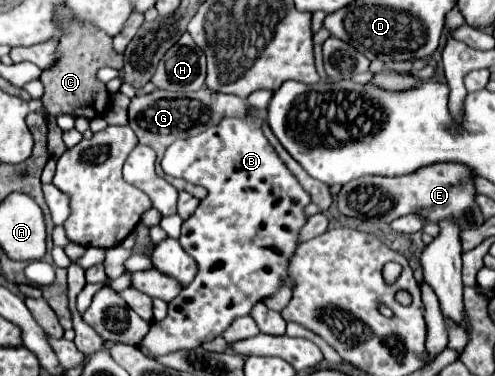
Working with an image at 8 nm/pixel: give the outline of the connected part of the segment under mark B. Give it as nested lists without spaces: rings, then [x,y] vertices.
[[[252,110],[252,116],[244,120],[222,120],[218,126],[212,126],[200,136],[172,142],[162,158],[162,168],[166,174],[204,186],[208,190],[208,196],[182,224],[180,234],[182,248],[198,262],[198,274],[168,304],[168,316],[160,322],[150,322],[150,332],[138,344],[138,348],[146,350],[154,358],[178,350],[192,350],[204,342],[214,340],[224,332],[224,328],[228,328],[234,318],[246,316],[256,302],[274,294],[282,282],[288,282],[288,286],[292,288],[292,280],[288,280],[286,272],[288,256],[292,256],[292,252],[296,250],[296,232],[306,220],[306,214],[302,210],[310,200],[304,188],[300,188],[298,180],[288,172],[288,168],[284,168],[284,162],[278,158],[278,154],[262,134],[262,118],[264,116],[258,110]]]

